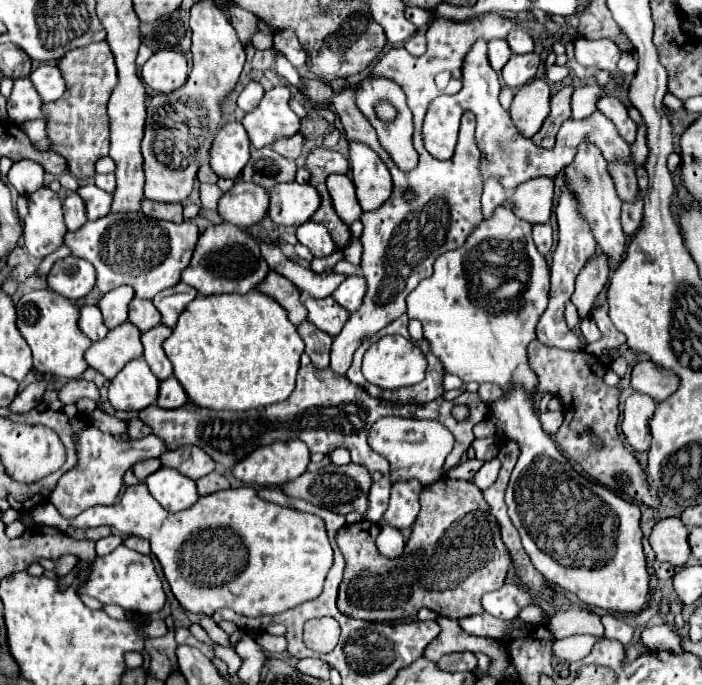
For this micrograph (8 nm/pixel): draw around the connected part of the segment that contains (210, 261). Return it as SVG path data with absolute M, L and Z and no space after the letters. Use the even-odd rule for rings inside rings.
M219 223L219 225L209 225L199 235L193 257L185 267L181 281L197 289L199 295L247 293L265 279L267 271L269 271L269 265L261 257L257 241L237 225Z

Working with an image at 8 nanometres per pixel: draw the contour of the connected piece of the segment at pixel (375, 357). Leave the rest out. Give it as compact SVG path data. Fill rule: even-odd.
M387 335L387 337L379 339L377 343L373 343L369 347L369 351L363 357L365 379L383 389L399 389L399 387L415 385L425 379L425 369L427 369L427 361L425 361L425 355L421 353L421 349L413 341L409 341L401 335Z

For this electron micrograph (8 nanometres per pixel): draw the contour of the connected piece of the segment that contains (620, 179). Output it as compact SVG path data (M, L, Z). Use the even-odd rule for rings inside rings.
M611 163L609 173L613 177L617 197L621 201L637 201L639 187L637 187L637 179L635 179L635 167L625 165L625 163Z

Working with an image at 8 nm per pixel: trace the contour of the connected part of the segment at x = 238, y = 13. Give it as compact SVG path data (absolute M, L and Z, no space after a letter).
M225 3L227 9L229 9L229 15L231 15L231 21L241 37L241 43L245 45L247 39L257 31L257 17L245 9L241 9L239 5L235 3Z

